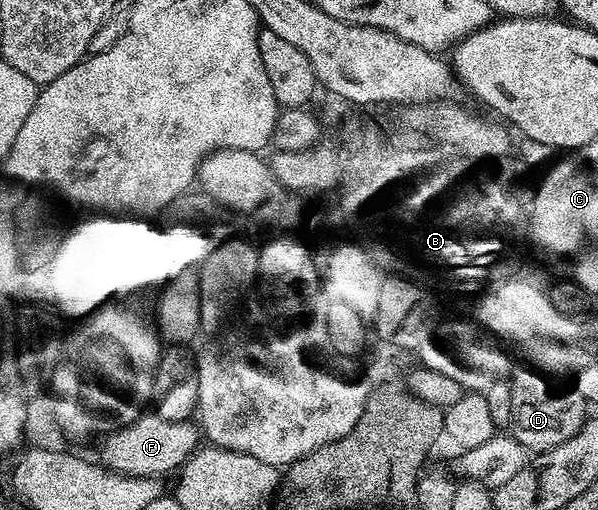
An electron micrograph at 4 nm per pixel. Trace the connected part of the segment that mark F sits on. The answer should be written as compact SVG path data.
M150 411L142 414L132 424L107 434L101 442L103 445L99 460L105 468L127 477L161 478L185 465L187 459L197 452L201 439L201 430L195 422L166 420Z

